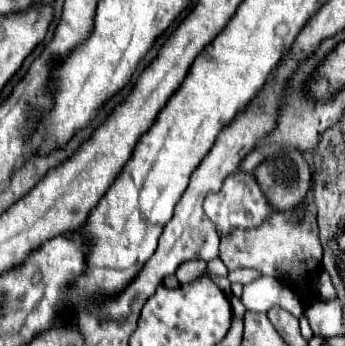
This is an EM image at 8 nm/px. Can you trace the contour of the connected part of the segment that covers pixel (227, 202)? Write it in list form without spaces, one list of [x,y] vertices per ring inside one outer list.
[[[237,170],[235,174],[231,174],[231,178],[225,178],[219,192],[209,194],[205,198],[205,214],[211,216],[211,222],[217,226],[217,232],[223,234],[231,232],[233,228],[255,228],[259,226],[259,222],[265,222],[273,212],[267,206],[267,200],[263,198],[253,174],[243,174],[241,170]]]

